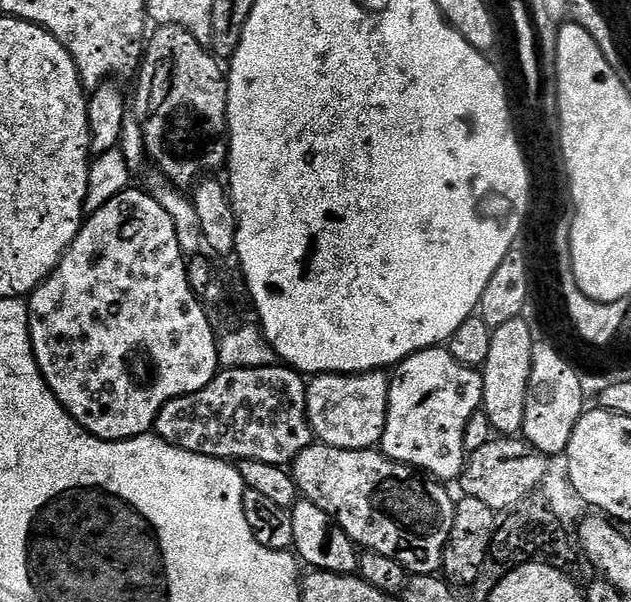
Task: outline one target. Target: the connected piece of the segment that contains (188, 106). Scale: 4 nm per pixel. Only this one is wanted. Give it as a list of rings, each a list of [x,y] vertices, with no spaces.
[[[164,24],[153,29],[152,35],[145,45],[141,65],[136,73],[138,93],[135,94],[134,100],[132,96],[132,111],[136,114],[136,118],[138,118],[139,122],[142,124],[145,155],[149,157],[150,160],[154,159],[154,164],[158,167],[155,169],[157,169],[162,176],[169,180],[171,184],[182,190],[189,189],[203,174],[213,173],[210,172],[213,168],[218,168],[221,164],[223,167],[228,160],[228,133],[226,131],[226,107],[228,106],[228,98],[226,97],[227,73],[224,71],[223,65],[221,68],[217,63],[221,64],[208,51],[207,45],[202,44],[197,40],[191,32],[184,30],[180,26],[176,26],[175,24]]]

